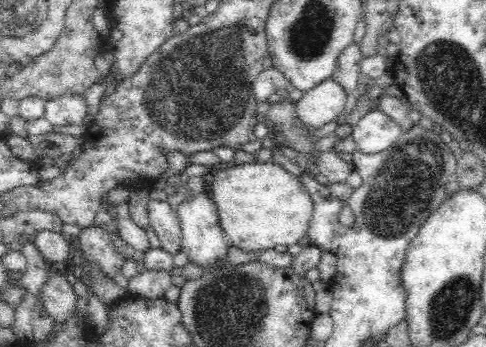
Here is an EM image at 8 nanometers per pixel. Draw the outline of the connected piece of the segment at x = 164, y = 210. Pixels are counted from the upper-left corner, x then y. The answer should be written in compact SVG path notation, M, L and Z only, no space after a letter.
M150 200L147 205L149 221L158 235L161 247L170 254L181 250L181 228L177 214L168 201Z

